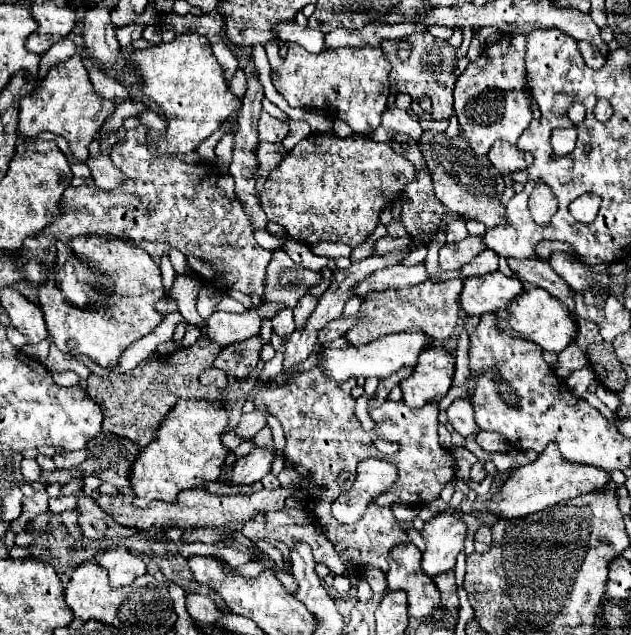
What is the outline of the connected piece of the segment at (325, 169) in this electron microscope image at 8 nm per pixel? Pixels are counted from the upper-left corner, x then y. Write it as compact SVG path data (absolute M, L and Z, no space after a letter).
M332 132L310 134L308 138L300 140L268 174L264 190L260 192L260 204L268 220L282 224L288 236L296 242L314 246L318 242L330 240L344 242L356 248L374 232L380 222L380 212L400 200L400 192L404 190L404 186L414 182L414 174L416 166L384 142L374 142L364 136L340 138Z

